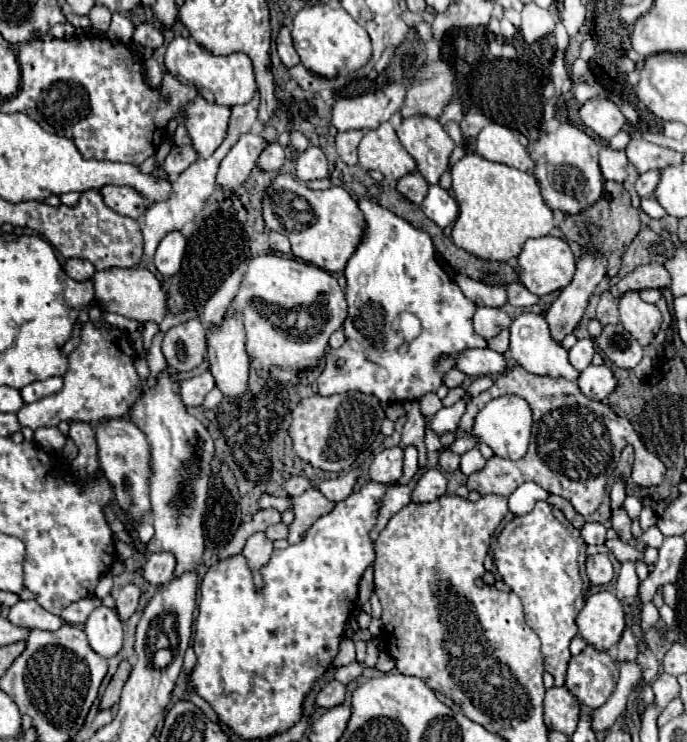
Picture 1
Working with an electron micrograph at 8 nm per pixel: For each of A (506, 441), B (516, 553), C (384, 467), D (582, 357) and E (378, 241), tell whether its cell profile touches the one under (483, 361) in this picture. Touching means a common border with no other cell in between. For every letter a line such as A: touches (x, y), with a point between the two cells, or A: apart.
A: apart
B: apart
C: apart
D: apart
E: touches (469, 349)

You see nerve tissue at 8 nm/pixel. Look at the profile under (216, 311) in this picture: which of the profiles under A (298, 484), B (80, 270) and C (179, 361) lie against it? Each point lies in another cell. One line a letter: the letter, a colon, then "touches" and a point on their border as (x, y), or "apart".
A: apart
B: apart
C: touches (203, 323)

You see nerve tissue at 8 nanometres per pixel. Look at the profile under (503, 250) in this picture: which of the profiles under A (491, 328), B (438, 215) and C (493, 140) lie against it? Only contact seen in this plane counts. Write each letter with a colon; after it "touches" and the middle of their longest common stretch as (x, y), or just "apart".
A: apart
B: touches (458, 207)
C: touches (499, 162)

